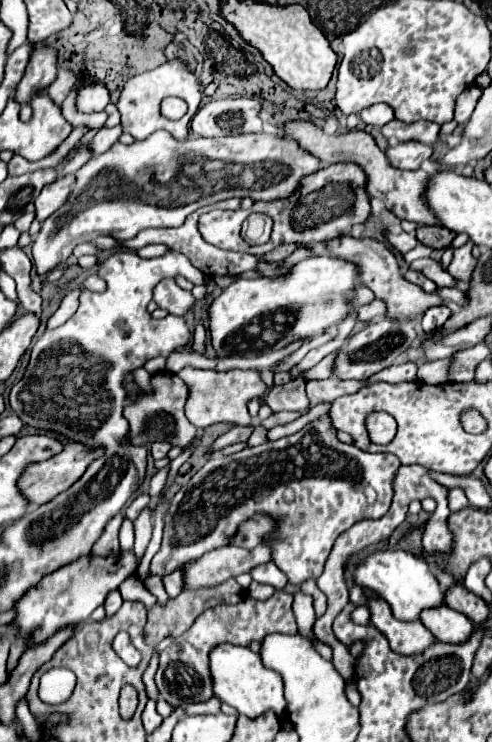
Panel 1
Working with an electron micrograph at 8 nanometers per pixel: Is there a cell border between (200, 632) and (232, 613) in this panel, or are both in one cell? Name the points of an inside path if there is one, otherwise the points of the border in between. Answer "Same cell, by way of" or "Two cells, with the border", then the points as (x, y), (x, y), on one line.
Same cell, by way of (218, 627)

